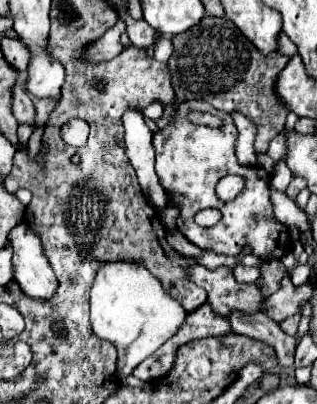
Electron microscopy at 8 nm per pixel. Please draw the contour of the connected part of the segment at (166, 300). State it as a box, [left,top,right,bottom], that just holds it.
[90,262,186,378]

